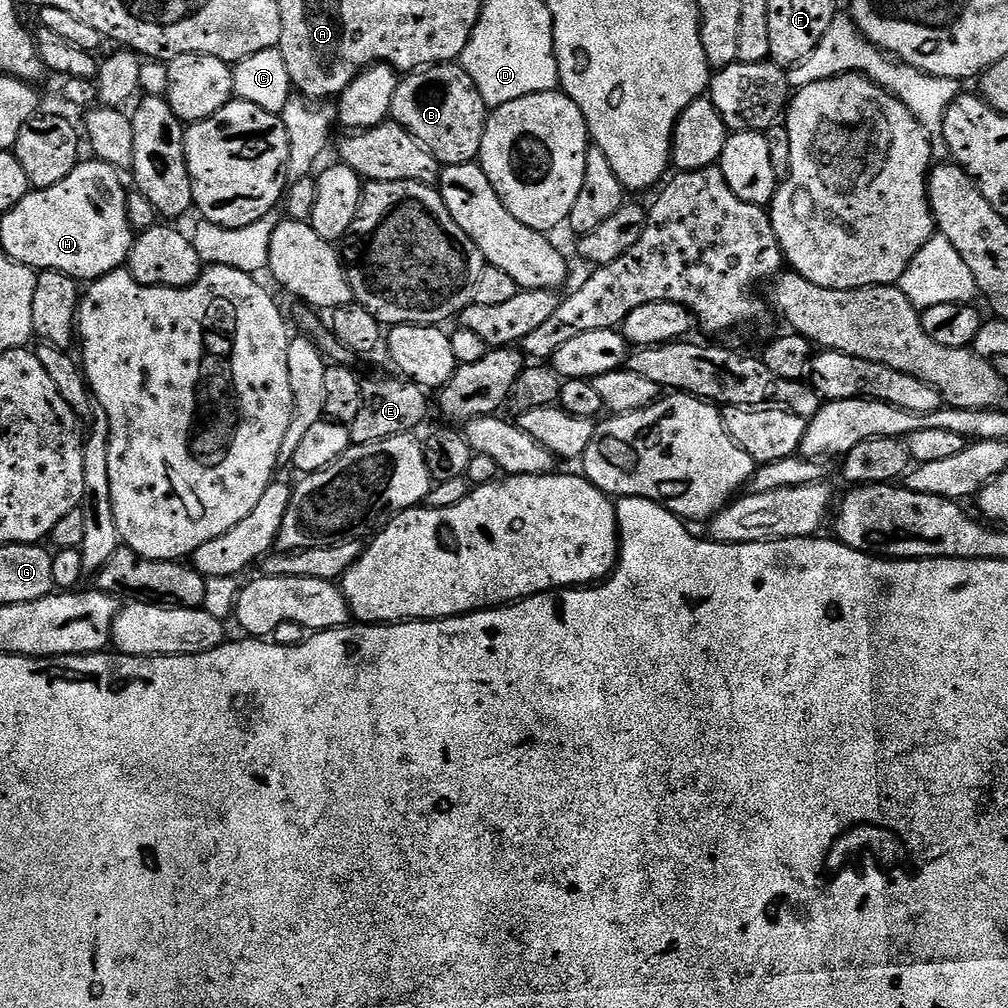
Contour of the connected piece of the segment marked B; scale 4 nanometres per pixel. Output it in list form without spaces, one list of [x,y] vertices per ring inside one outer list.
[[[456,62],[409,72],[401,79],[398,90],[394,90],[391,119],[426,146],[441,166],[470,164],[479,157],[489,115],[490,109],[482,94],[478,94],[474,78]]]

